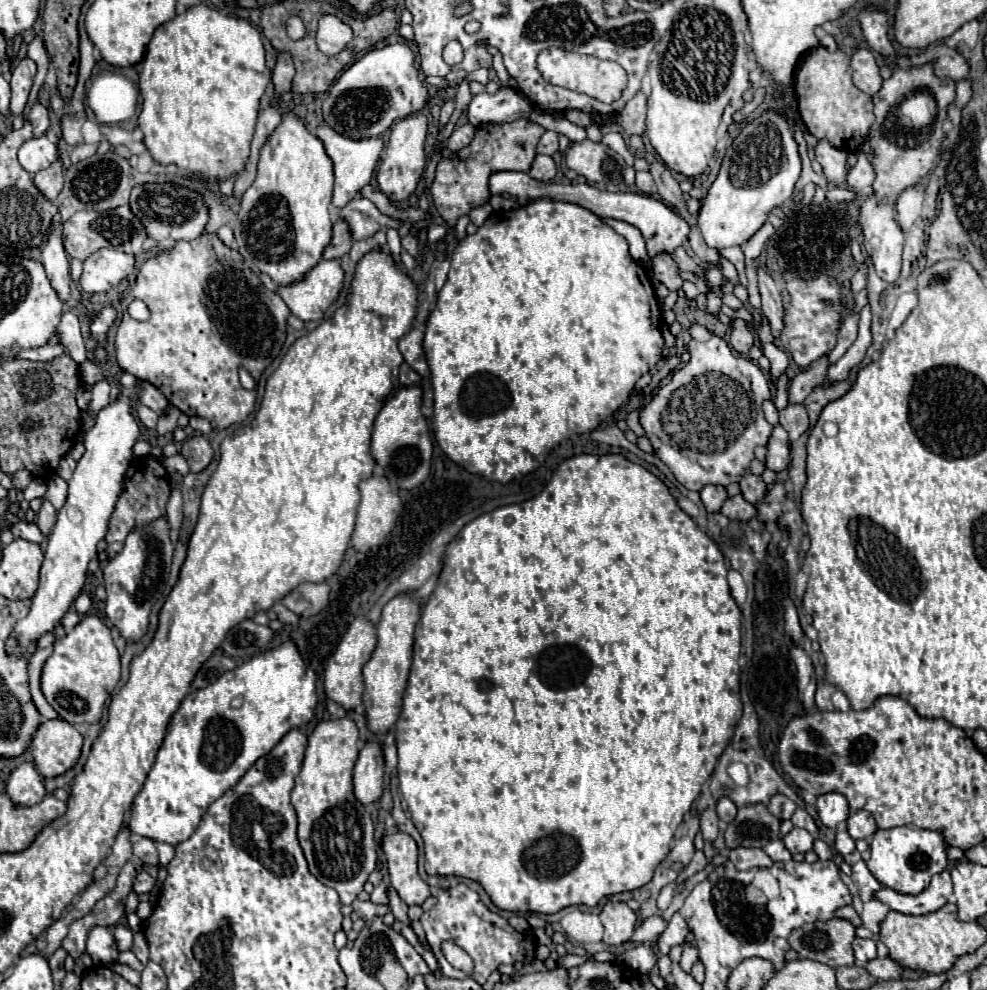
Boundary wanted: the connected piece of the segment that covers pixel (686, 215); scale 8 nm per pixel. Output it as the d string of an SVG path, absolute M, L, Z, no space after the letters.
M648 154L646 160L648 160L648 164L650 164L650 174L652 174L652 178L654 178L656 186L658 186L658 194L662 196L662 200L668 202L668 204L672 204L686 222L696 222L696 216L692 216L692 214L688 212L686 200L684 200L684 196L682 196L682 190L680 190L678 182L672 178L670 170L668 170L658 158L654 158L652 154Z

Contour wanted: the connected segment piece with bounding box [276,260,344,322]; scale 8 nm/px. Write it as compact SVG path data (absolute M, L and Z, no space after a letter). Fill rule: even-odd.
M320 260L304 274L304 280L288 286L278 286L278 296L286 302L290 312L300 320L320 320L328 306L342 290L344 272L338 260Z

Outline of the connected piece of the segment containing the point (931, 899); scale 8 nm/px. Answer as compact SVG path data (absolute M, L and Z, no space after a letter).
M944 870L938 876L934 876L930 886L922 890L920 894L910 896L910 894L900 894L890 888L882 888L876 898L888 904L896 912L922 916L922 914L936 912L938 908L942 908L944 904L952 900L952 880L950 880L950 874Z

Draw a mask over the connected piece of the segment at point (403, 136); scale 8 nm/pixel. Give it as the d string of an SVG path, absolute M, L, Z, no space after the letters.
M422 112L410 114L402 120L398 120L390 128L390 138L388 138L388 144L386 144L378 174L376 174L376 182L378 182L380 190L388 196L388 200L400 202L400 200L406 200L414 192L414 188L424 172L424 166L426 166L426 152L424 152L426 134L428 134L428 118Z

